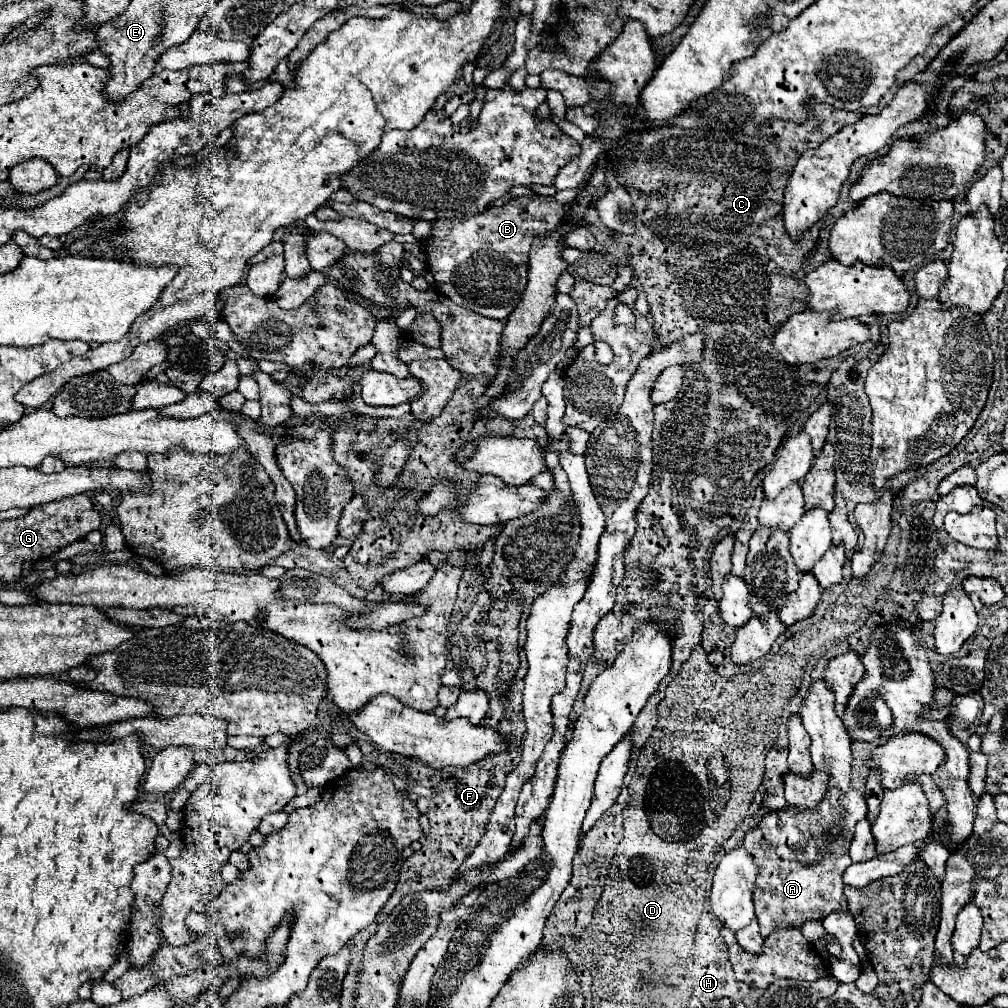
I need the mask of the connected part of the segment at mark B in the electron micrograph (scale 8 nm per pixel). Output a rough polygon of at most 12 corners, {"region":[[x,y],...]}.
{"region":[[514,198],[468,220],[434,220],[436,286],[506,320],[528,282],[534,236],[564,206]]}

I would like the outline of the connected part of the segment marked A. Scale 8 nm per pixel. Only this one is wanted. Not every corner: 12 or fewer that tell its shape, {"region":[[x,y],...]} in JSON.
{"region":[[858,790],[746,834],[760,934],[848,910]]}

